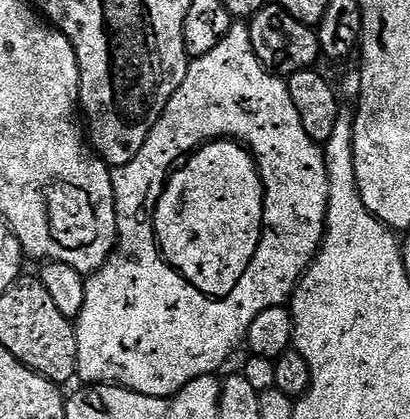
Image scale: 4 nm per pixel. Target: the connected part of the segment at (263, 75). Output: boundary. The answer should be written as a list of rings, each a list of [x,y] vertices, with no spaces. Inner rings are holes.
[[[236,21],[226,33],[226,37],[222,37],[222,41],[218,41],[218,45],[210,49],[210,53],[189,62],[188,72],[182,85],[178,85],[174,97],[170,97],[166,109],[160,114],[160,119],[150,129],[146,137],[146,145],[138,149],[138,157],[134,157],[134,161],[112,171],[112,184],[116,198],[116,246],[112,248],[112,254],[108,256],[108,260],[86,279],[86,305],[82,305],[82,313],[74,321],[78,341],[76,374],[81,380],[84,378],[83,382],[88,385],[124,387],[128,391],[142,393],[146,397],[170,399],[190,381],[203,375],[216,375],[219,367],[235,353],[236,346],[239,343],[241,346],[247,340],[250,325],[254,322],[254,317],[262,313],[262,309],[283,307],[291,300],[292,292],[296,290],[296,285],[303,275],[308,272],[308,266],[312,263],[313,257],[320,249],[320,242],[324,239],[324,222],[328,212],[328,174],[324,164],[324,152],[321,144],[306,137],[306,129],[302,129],[302,121],[298,118],[298,109],[294,109],[294,101],[290,101],[287,82],[281,76],[271,75],[258,61],[254,53],[254,45],[250,41],[248,23]],[[204,135],[240,135],[240,139],[248,139],[248,143],[256,147],[256,155],[260,155],[260,167],[264,167],[264,179],[268,179],[268,235],[264,235],[264,247],[260,247],[260,255],[256,255],[256,263],[252,263],[252,271],[244,275],[244,283],[236,287],[236,295],[232,295],[228,303],[208,303],[208,299],[204,299],[204,295],[196,295],[192,287],[184,287],[184,283],[180,283],[180,279],[176,279],[176,275],[172,275],[172,271],[168,271],[168,267],[160,263],[160,255],[156,255],[156,247],[152,247],[152,203],[156,203],[156,195],[160,195],[160,183],[164,183],[164,167],[168,167],[168,155],[180,155],[180,151],[188,151],[188,147],[192,147],[192,143],[200,143]]]

